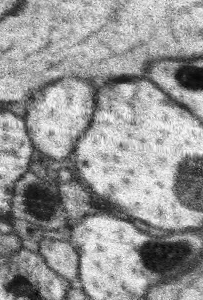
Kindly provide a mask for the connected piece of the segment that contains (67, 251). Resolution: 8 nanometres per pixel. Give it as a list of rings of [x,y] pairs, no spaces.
[[[43,237],[39,243],[39,252],[56,272],[79,284],[81,256],[79,249],[69,240]]]

